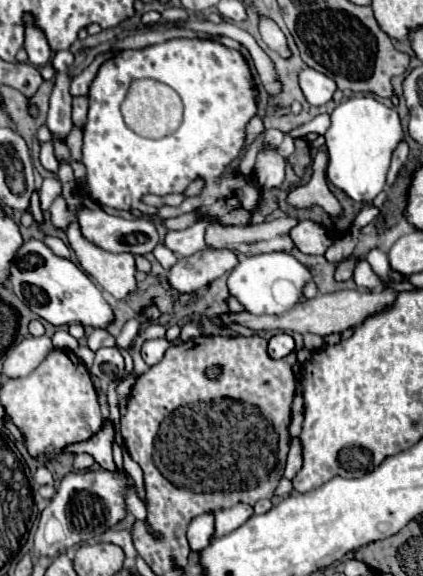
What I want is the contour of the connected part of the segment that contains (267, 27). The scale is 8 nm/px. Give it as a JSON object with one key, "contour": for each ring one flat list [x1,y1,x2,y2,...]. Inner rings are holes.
{"contour":[[262,17,262,21,260,21,260,33,262,33,264,43,266,43,270,49,278,51,282,57,288,57,288,55,290,55,290,51,288,51,288,47,286,47,286,37,284,37,284,33,278,29,278,25,276,25,274,21]]}

